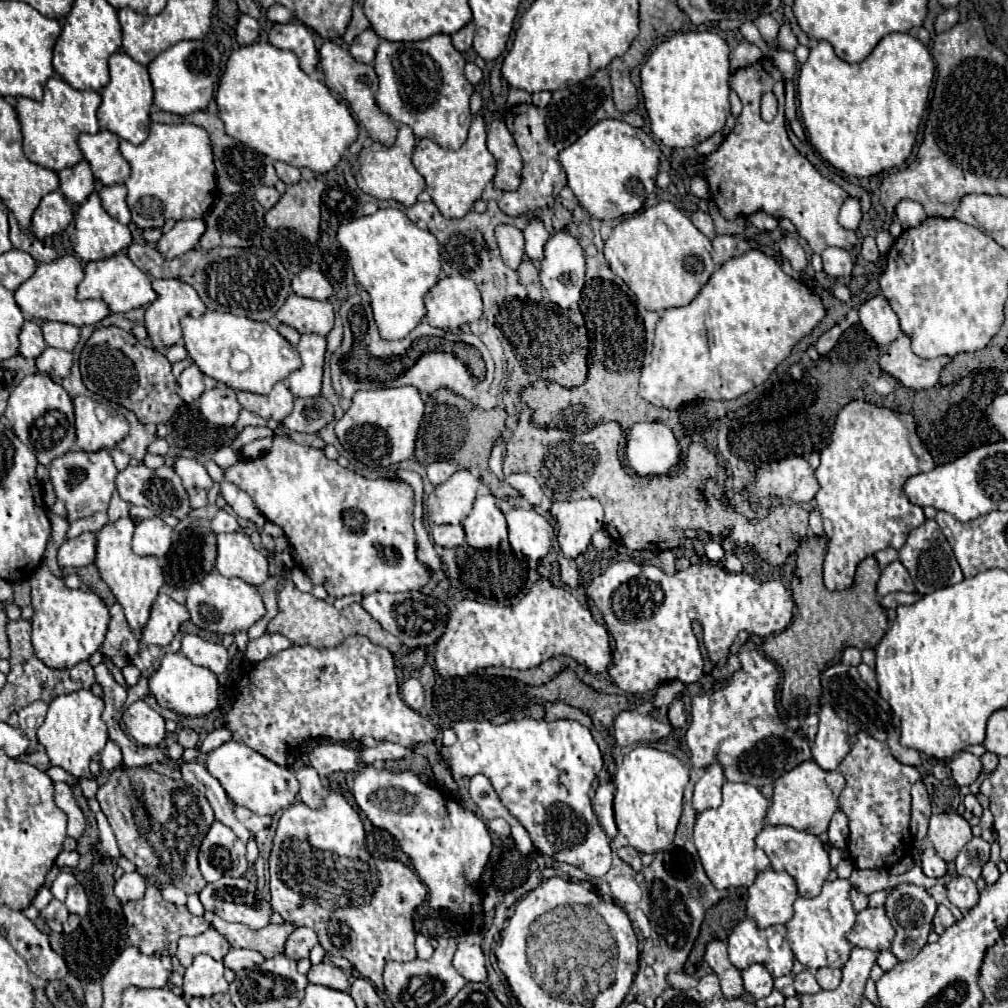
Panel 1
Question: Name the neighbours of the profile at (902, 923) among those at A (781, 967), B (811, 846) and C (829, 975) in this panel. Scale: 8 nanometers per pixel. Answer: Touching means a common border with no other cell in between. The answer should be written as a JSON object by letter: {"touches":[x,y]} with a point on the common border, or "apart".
{"A":"apart","B":"apart","C":"apart"}

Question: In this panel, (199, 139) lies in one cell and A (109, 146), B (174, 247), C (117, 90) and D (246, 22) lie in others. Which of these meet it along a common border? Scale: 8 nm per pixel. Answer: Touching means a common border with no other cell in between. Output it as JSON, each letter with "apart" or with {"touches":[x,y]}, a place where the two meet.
{"A":{"touches":[126,161]},"B":{"touches":[189,218]},"C":{"touches":[139,143]},"D":"apart"}

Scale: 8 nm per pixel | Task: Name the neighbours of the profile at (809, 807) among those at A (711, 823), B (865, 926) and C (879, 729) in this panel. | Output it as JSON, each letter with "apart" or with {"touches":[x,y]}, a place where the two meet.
{"A":{"touches":[766,813]},"B":"apart","C":"apart"}

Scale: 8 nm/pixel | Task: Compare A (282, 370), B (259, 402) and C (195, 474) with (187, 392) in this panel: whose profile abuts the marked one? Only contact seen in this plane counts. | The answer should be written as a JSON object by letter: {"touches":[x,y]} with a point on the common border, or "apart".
{"A":{"touches":[199,368]},"B":"apart","C":"apart"}

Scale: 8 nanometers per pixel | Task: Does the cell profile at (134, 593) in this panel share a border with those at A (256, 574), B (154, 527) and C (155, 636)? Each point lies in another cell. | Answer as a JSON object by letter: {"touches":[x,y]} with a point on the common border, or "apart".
{"A":"apart","B":{"touches":[137,553]},"C":{"touches":[149,612]}}

